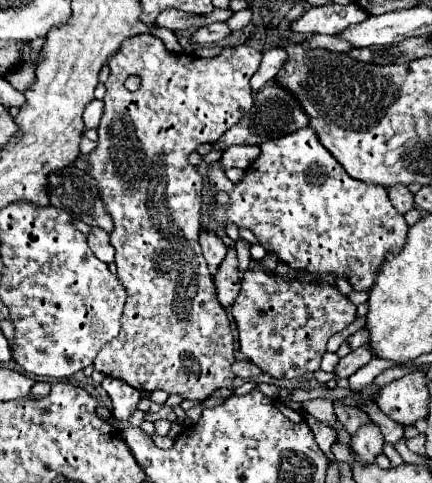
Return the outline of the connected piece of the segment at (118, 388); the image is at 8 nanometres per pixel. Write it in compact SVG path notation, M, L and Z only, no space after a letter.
M105 377L101 387L109 393L113 401L113 417L121 423L129 423L131 415L137 411L137 403L141 399L141 391L133 389L131 385L115 379L115 377Z

